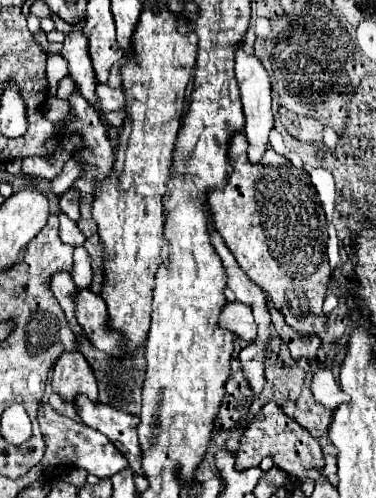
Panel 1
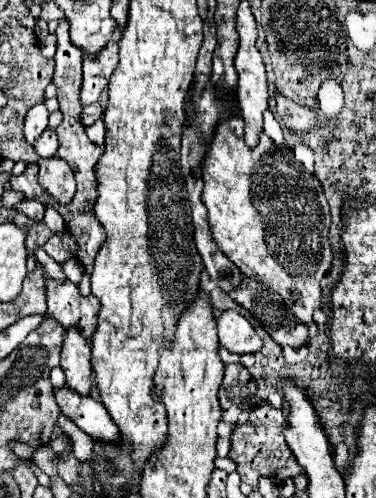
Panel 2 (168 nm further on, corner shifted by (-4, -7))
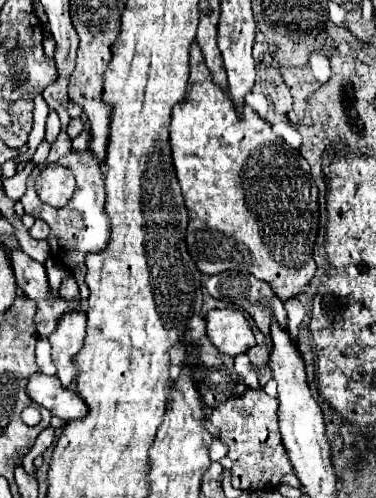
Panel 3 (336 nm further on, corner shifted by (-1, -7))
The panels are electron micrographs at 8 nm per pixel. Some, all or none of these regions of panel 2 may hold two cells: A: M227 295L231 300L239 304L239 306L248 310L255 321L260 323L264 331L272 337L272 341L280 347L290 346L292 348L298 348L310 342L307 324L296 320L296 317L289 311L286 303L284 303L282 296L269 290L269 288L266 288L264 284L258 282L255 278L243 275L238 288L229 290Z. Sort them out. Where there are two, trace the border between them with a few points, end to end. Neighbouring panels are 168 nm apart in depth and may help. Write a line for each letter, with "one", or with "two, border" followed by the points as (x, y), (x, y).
A: one

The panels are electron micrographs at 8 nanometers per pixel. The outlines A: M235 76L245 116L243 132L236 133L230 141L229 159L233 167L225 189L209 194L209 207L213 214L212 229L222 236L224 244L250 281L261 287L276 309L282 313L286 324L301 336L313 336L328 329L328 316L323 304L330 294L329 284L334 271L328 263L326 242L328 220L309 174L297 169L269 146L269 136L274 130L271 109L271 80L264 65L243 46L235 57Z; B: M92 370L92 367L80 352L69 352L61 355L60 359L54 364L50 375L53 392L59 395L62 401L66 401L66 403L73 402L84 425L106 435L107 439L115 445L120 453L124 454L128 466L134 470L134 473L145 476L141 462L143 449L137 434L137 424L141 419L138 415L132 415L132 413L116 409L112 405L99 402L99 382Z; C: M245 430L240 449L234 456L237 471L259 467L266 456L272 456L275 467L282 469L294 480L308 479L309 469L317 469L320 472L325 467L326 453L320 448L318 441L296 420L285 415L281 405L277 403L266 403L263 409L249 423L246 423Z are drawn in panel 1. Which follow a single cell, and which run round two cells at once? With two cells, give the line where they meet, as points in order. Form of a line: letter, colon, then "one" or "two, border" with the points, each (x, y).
A: two, border (243, 131), (246, 135), (246, 157), (251, 164), (259, 163), (269, 147)
B: two, border (73, 402), (80, 395), (84, 395), (93, 402), (98, 402)
C: one

